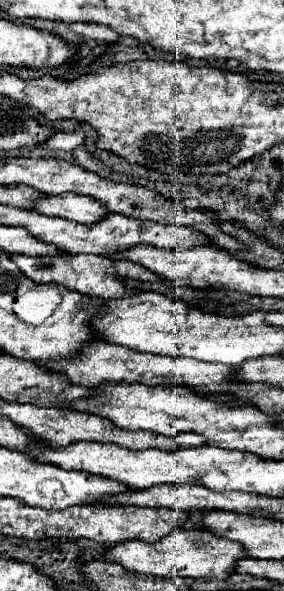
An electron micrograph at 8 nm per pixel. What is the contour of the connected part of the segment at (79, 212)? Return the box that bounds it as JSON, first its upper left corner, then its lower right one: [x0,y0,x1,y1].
[37,194,109,226]

